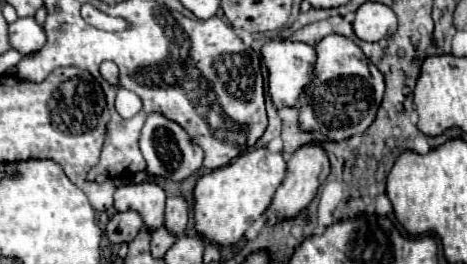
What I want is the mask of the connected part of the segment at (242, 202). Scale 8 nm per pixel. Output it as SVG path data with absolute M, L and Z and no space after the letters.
M256 148L254 152L238 156L228 166L204 174L194 186L196 230L218 246L230 246L238 242L250 228L250 224L266 212L274 198L274 192L284 180L284 174L284 154L270 152L268 148Z

